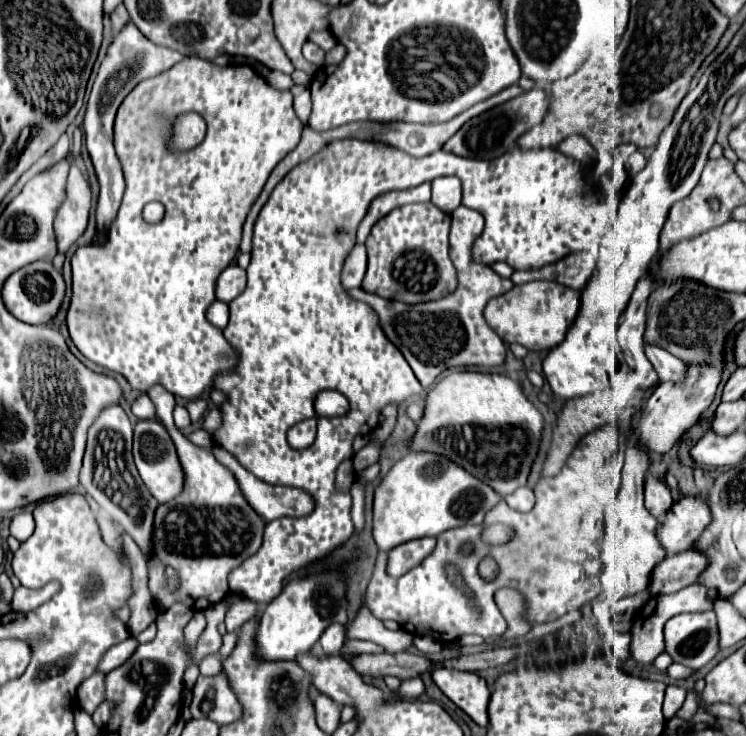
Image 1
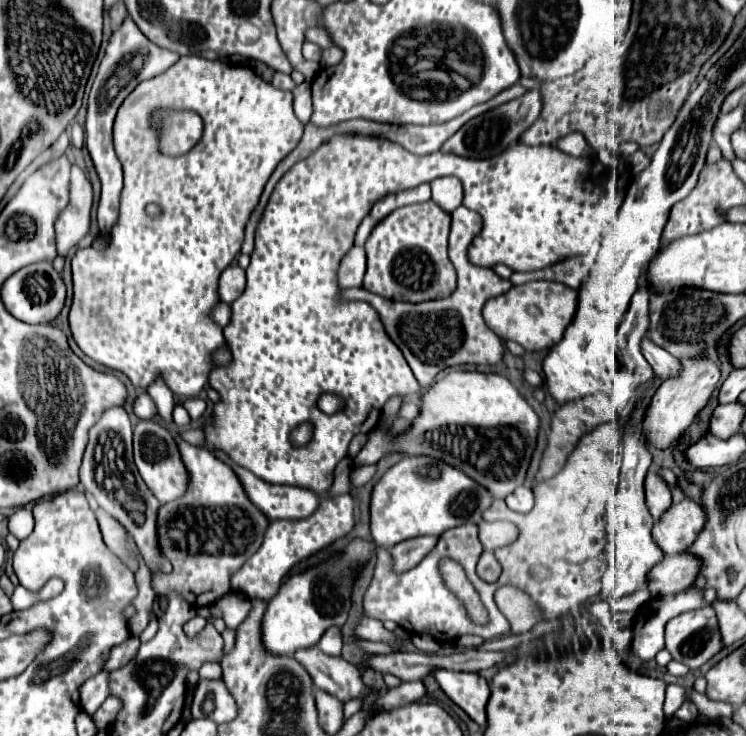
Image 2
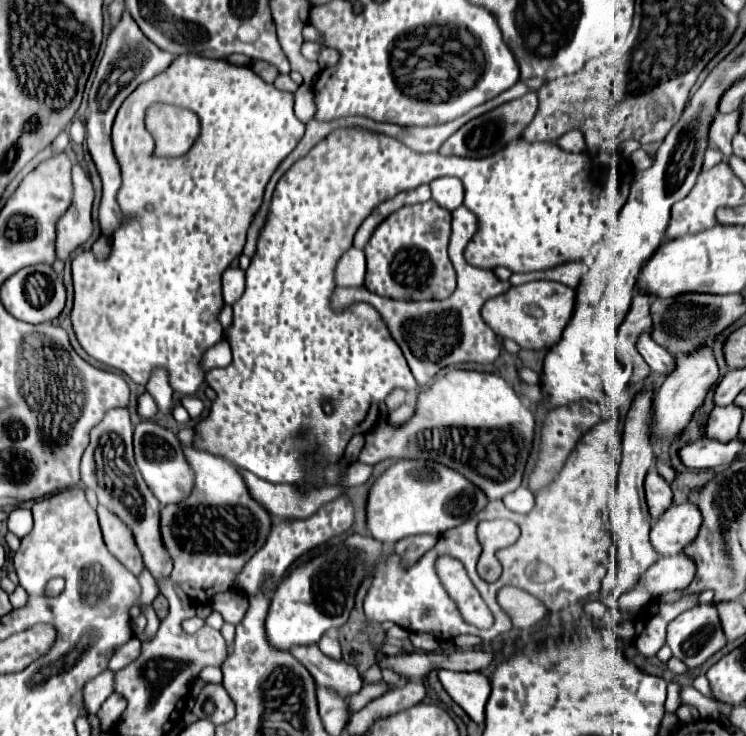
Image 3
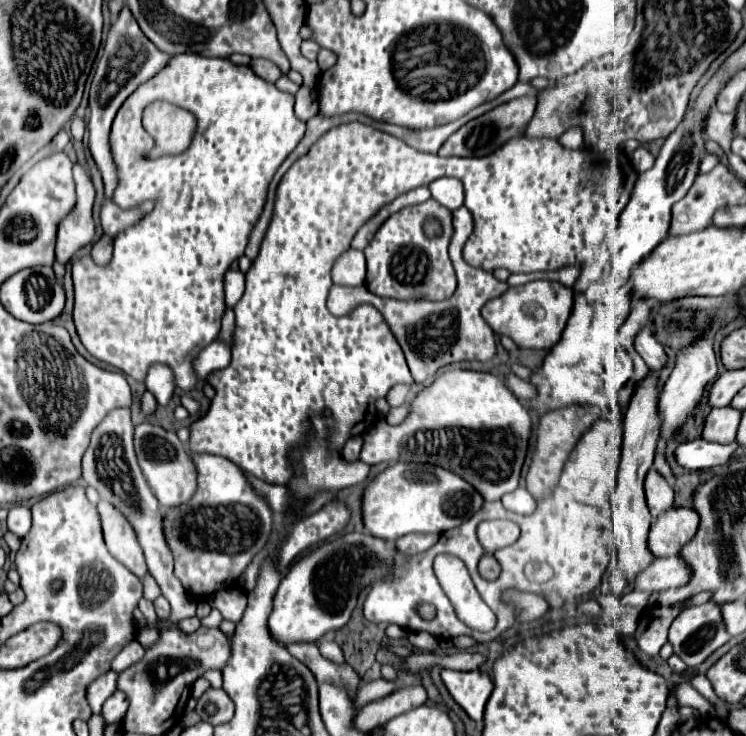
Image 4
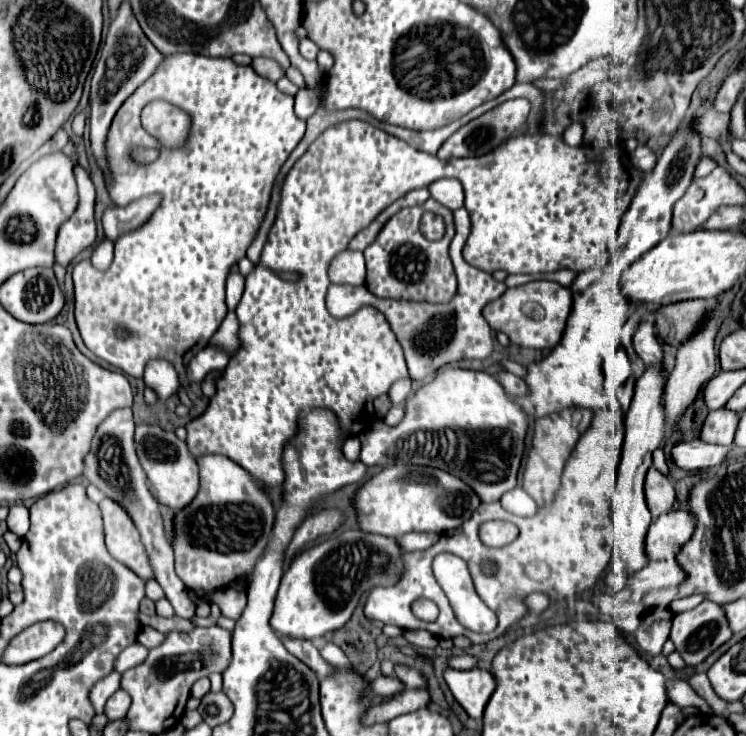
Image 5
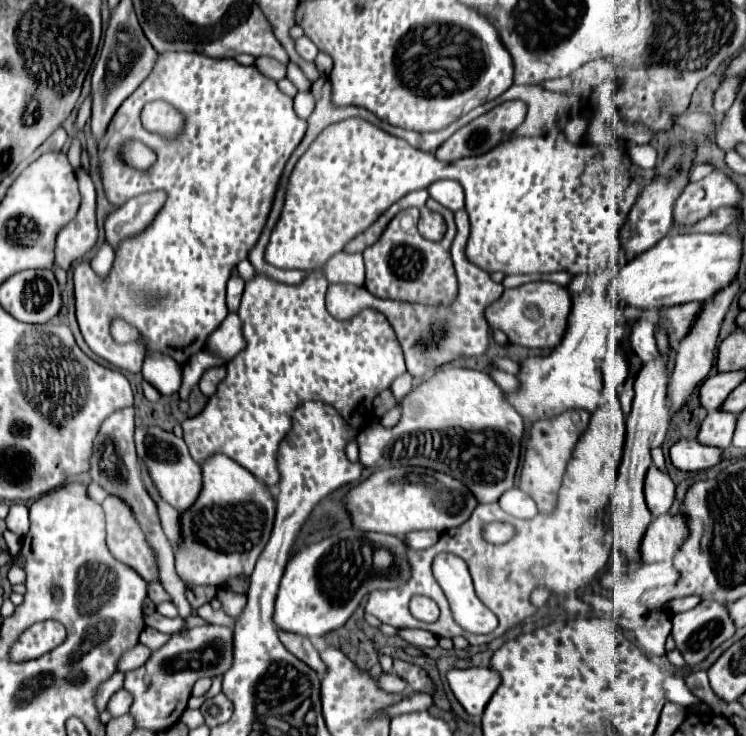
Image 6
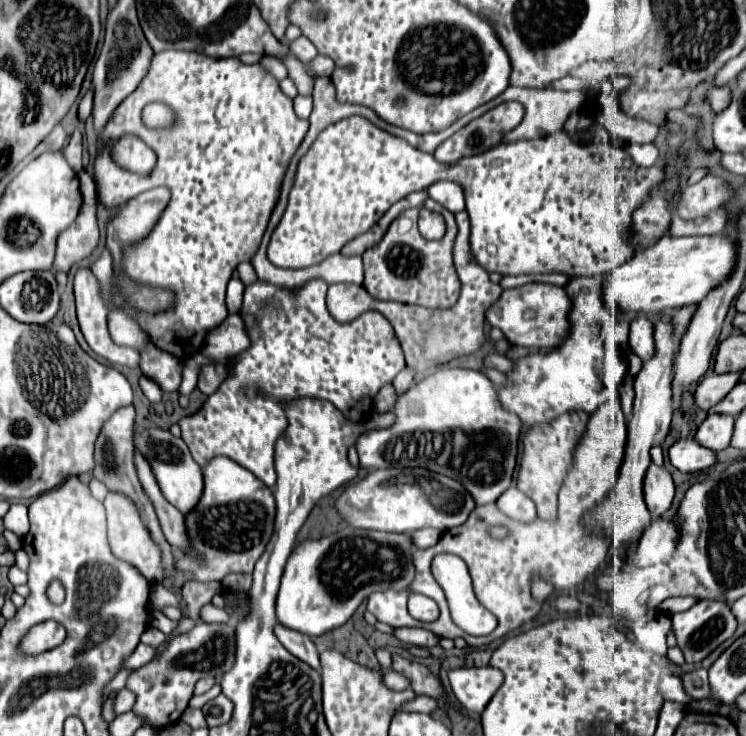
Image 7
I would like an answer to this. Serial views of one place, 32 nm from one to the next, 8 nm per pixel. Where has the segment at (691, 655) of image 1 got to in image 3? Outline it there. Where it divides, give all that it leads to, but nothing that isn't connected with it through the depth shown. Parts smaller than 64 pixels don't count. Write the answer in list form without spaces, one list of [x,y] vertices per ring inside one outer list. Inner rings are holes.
[[[704,604],[700,608],[692,608],[692,612],[682,612],[678,618],[674,618],[668,624],[666,644],[670,646],[672,656],[682,660],[688,668],[702,666],[712,654],[716,654],[726,644],[726,638],[722,634],[718,612],[716,612],[714,604]]]

